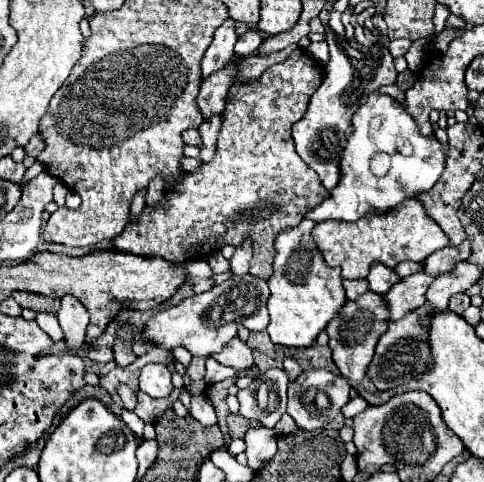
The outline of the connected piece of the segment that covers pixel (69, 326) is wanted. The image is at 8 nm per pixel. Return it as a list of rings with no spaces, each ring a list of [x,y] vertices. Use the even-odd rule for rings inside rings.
[[[64,295],[62,305],[56,315],[58,315],[60,327],[64,331],[64,341],[66,341],[68,349],[80,347],[84,343],[84,333],[86,333],[86,325],[88,325],[88,313],[86,313],[84,305],[76,297]]]

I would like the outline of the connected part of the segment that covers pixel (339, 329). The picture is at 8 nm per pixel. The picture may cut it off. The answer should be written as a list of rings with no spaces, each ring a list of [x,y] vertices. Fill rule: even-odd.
[[[366,293],[362,297],[358,297],[356,301],[350,301],[346,307],[344,307],[344,313],[336,319],[332,319],[328,323],[328,337],[330,337],[330,349],[332,349],[332,359],[334,363],[338,365],[342,377],[348,377],[350,385],[354,389],[358,389],[360,397],[364,397],[370,405],[382,405],[386,403],[392,395],[400,393],[400,389],[392,389],[392,391],[378,391],[372,381],[368,379],[368,365],[374,357],[374,349],[376,349],[376,343],[380,339],[380,335],[386,331],[388,327],[388,321],[386,321],[386,313],[388,307],[384,305],[384,299],[378,295],[378,293]]]

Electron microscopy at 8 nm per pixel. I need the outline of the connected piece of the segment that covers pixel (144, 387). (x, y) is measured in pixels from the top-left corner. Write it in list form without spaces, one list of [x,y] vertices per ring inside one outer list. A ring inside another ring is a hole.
[[[148,363],[140,373],[140,391],[150,397],[168,397],[174,385],[170,381],[170,371],[164,363]]]

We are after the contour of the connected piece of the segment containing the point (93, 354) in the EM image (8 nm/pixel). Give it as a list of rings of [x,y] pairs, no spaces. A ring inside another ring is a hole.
[[[92,347],[92,349],[88,351],[88,357],[90,357],[92,361],[102,363],[102,365],[114,361],[114,353],[112,353],[110,347]]]

